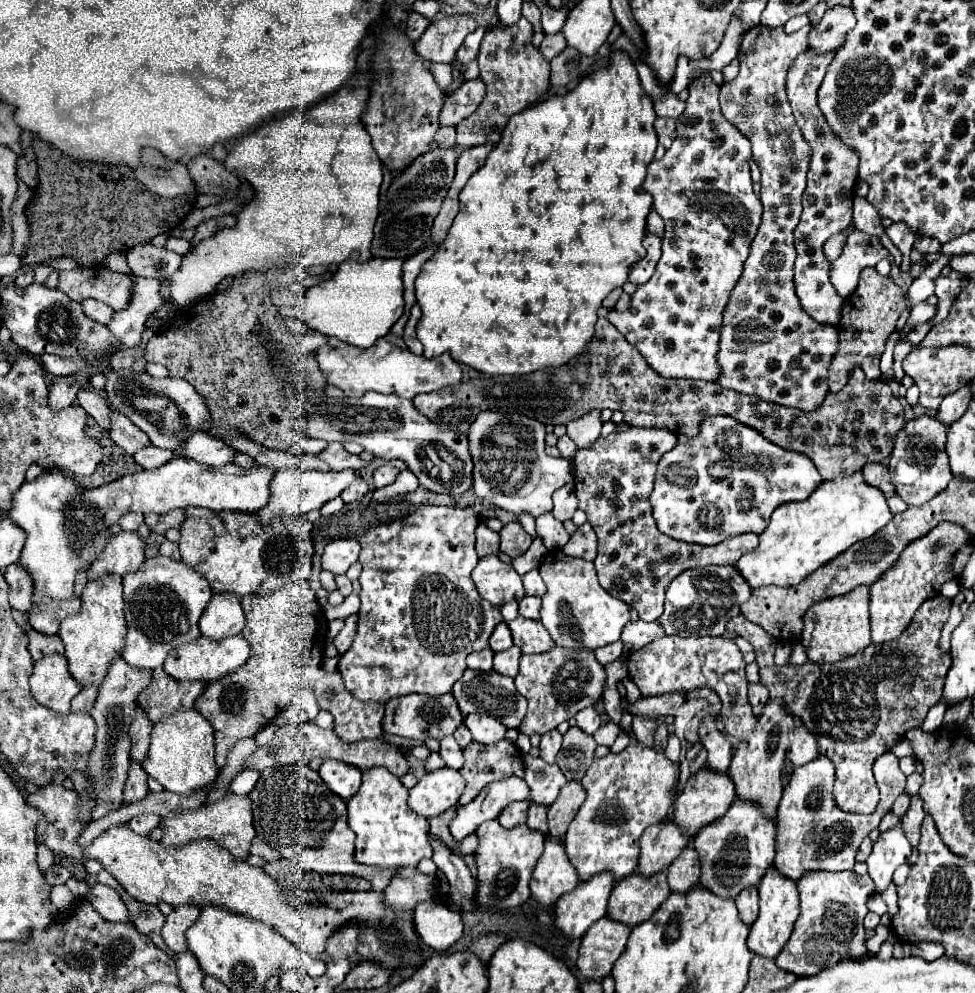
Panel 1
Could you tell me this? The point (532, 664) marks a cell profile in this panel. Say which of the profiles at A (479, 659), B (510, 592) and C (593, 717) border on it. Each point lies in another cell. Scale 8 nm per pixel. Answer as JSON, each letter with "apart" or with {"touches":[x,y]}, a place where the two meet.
{"A":"apart","B":"apart","C":{"touches":[581,709]}}

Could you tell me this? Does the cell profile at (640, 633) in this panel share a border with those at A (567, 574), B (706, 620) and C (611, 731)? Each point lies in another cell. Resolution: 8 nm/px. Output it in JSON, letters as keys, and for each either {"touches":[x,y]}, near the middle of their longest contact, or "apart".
{"A":{"touches":[623,628]},"B":{"touches":[661,625]},"C":"apart"}

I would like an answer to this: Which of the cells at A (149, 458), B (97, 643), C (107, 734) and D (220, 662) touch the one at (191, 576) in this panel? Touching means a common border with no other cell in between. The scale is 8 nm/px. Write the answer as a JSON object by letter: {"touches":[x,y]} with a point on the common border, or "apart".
{"A":"apart","B":{"touches":[124,615]},"C":{"touches":[134,665]},"D":{"touches":[177,647]}}

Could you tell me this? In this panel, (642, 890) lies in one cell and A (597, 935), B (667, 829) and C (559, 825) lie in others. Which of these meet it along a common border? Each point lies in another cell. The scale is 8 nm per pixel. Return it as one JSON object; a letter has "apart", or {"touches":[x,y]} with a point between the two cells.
{"A":{"touches":[619,920]},"B":{"touches":[651,874]},"C":"apart"}

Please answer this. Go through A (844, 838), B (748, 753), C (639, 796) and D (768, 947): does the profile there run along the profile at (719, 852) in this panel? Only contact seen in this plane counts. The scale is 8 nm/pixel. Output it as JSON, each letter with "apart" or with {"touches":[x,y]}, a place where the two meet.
{"A":{"touches":[775,841]},"B":{"touches":[757,803]},"C":"apart","D":{"touches":[764,873]}}

